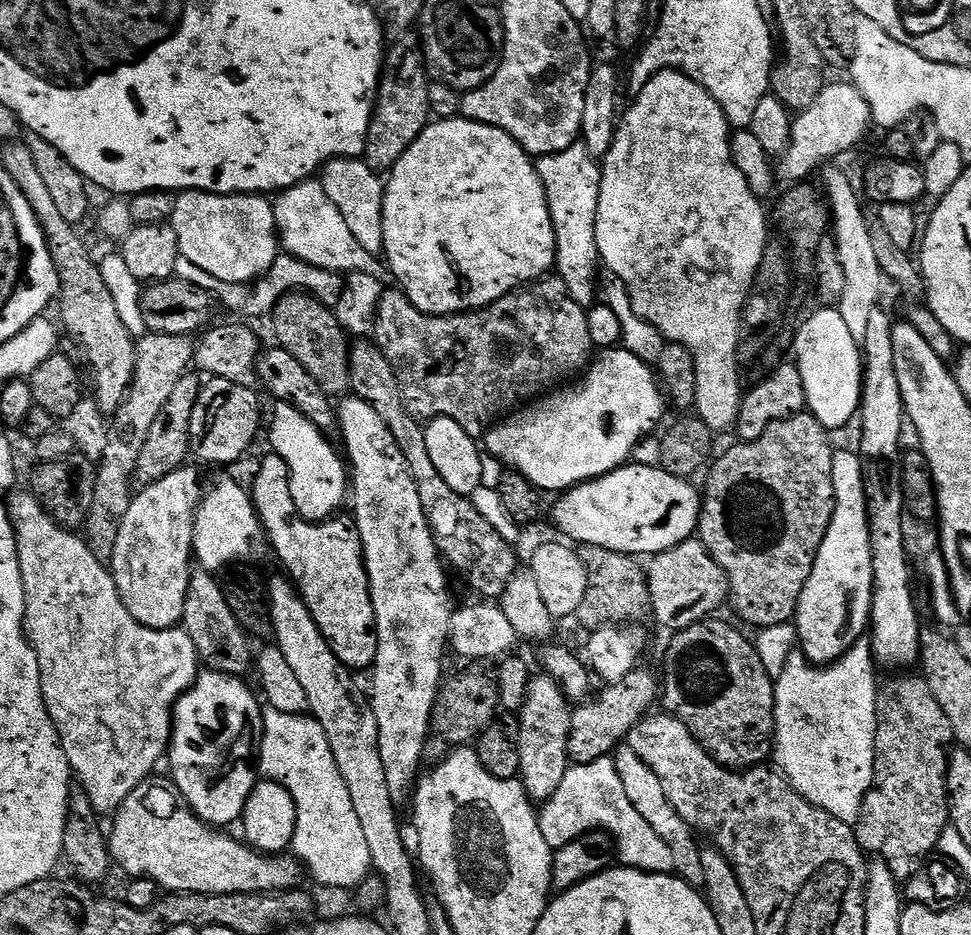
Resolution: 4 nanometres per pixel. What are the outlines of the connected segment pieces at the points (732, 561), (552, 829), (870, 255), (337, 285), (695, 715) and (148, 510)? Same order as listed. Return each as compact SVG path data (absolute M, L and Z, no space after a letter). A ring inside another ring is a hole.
M805 410L797 416L791 416L785 420L774 422L762 434L762 438L747 442L736 442L736 445L721 458L711 465L707 473L708 485L702 488L702 503L700 506L700 523L698 525L698 539L706 546L706 550L711 554L716 562L722 566L722 570L728 579L728 595L730 597L730 608L737 612L748 624L753 624L753 629L759 630L766 626L778 626L789 623L795 617L796 607L800 601L802 590L810 578L810 570L816 561L818 550L822 546L822 538L826 538L826 530L832 521L834 506L836 505L836 495L834 494L834 478L832 477L832 454L834 445L830 437L829 429L823 428L812 416L811 412Z
M603 756L589 764L572 764L566 778L562 778L562 786L554 790L549 800L543 801L538 815L542 838L546 838L553 850L566 846L566 842L574 842L574 838L582 834L599 830L608 832L615 840L616 855L623 867L654 874L676 871L670 846L666 846L666 842L662 842L660 835L650 827L650 822L634 810L612 756Z
M832 166L823 169L825 172L822 192L831 213L830 232L838 246L838 262L842 262L842 274L846 276L846 286L842 289L838 311L846 321L846 327L850 329L852 337L857 342L862 342L866 338L866 326L870 326L870 314L874 314L874 310L881 303L880 287L886 284L886 279L880 272L877 255L873 251L873 240L870 239L872 228L864 217L857 185L855 188L848 181L846 173L830 167Z
M285 252L279 253L274 263L271 264L270 270L247 290L243 284L221 282L219 278L214 278L206 270L199 269L198 266L194 265L194 262L181 255L176 260L174 273L177 279L190 282L192 285L206 290L219 303L221 301L224 307L241 308L243 314L250 318L269 317L277 302L286 293L293 291L307 292L326 305L327 308L335 309L344 289L344 279L339 273L326 272L318 267L311 267L308 263L304 263ZM244 292L247 294L244 295Z
M720 618L700 620L694 626L675 633L664 652L662 672L663 711L681 720L690 734L711 752L723 768L743 770L763 765L773 755L776 735L776 686L758 658L758 650L732 624Z
M185 466L141 489L122 520L110 571L126 610L144 626L174 628L183 621L194 571L194 526L201 495L199 474Z

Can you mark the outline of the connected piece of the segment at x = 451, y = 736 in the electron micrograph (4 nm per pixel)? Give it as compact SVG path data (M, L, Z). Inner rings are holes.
M472 662L457 676L449 675L440 685L432 711L430 732L448 746L468 746L492 725L501 711L496 668L488 662Z

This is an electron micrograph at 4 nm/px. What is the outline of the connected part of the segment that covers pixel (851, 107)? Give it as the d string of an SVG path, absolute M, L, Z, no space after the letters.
M825 83L822 94L818 94L812 105L792 121L792 137L788 149L775 165L777 181L784 183L785 180L784 184L788 186L807 181L810 177L808 175L816 167L819 169L825 165L831 156L840 156L843 152L850 151L867 134L868 128L872 127L872 111L855 84Z

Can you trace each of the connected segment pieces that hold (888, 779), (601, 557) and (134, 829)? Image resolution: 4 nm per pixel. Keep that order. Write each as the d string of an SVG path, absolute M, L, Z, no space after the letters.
M896 674L893 680L888 680L879 685L876 693L876 757L874 758L874 778L872 779L872 791L866 794L866 798L862 802L862 810L858 814L854 831L856 841L869 857L879 858L886 862L886 866L890 866L890 870L901 882L907 882L909 878L920 869L920 865L933 855L940 847L940 839L944 833L944 829L949 827L950 817L948 815L948 753L954 744L952 727L950 726L950 718L946 718L946 710L942 710L942 706L938 706L938 698L934 698L934 694L930 694L930 686L923 678L923 675L908 676L912 674Z
M585 544L579 549L579 554L582 566L586 566L586 595L576 611L575 623L580 623L587 630L595 630L640 622L644 612L646 616L650 608L645 565L637 557L618 550L606 550L602 546Z
M149 778L142 781L135 790L130 794L130 798L126 798L126 802L122 802L122 806L114 813L116 820L110 824L110 835L108 836L108 853L112 855L113 865L117 869L121 868L124 872L129 872L132 878L147 878L155 882L165 893L170 892L193 892L194 894L242 894L243 892L262 892L265 894L275 894L278 892L291 892L299 889L304 878L306 880L306 869L304 864L292 854L265 854L257 852L251 844L243 839L235 840L232 836L227 836L227 831L221 830L219 827L211 824L204 824L194 814L194 810L186 802L186 798L182 793L177 792L175 787L167 779L156 780L157 778Z

